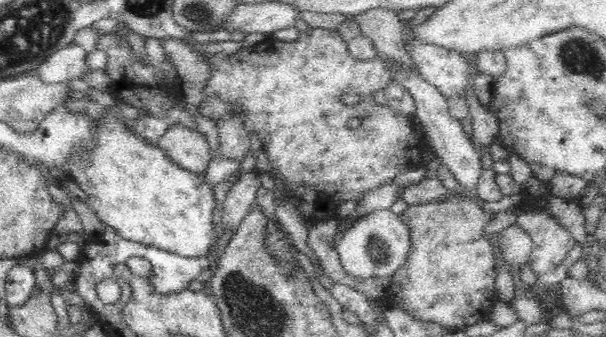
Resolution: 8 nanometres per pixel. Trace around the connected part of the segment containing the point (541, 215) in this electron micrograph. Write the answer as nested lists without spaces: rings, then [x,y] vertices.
[[[545,192],[543,194],[524,195],[526,197],[524,200],[525,210],[516,213],[516,224],[532,238],[532,250],[529,254],[528,266],[537,275],[553,272],[557,266],[561,266],[563,260],[567,258],[567,254],[573,250],[577,243],[573,235],[561,226],[559,220],[547,211],[548,194]]]

